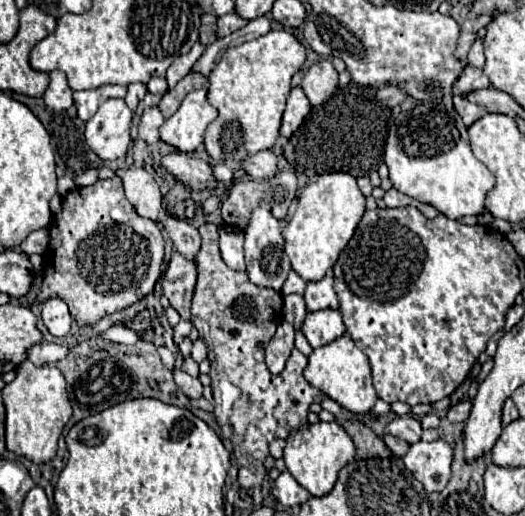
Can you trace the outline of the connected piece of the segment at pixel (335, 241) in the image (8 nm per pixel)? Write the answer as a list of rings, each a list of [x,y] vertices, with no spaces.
[[[346,173],[320,175],[316,181],[308,183],[302,189],[296,213],[284,227],[282,235],[286,241],[284,251],[292,261],[292,269],[304,281],[318,281],[332,269],[366,211],[364,203],[366,199],[358,189],[356,179]]]

